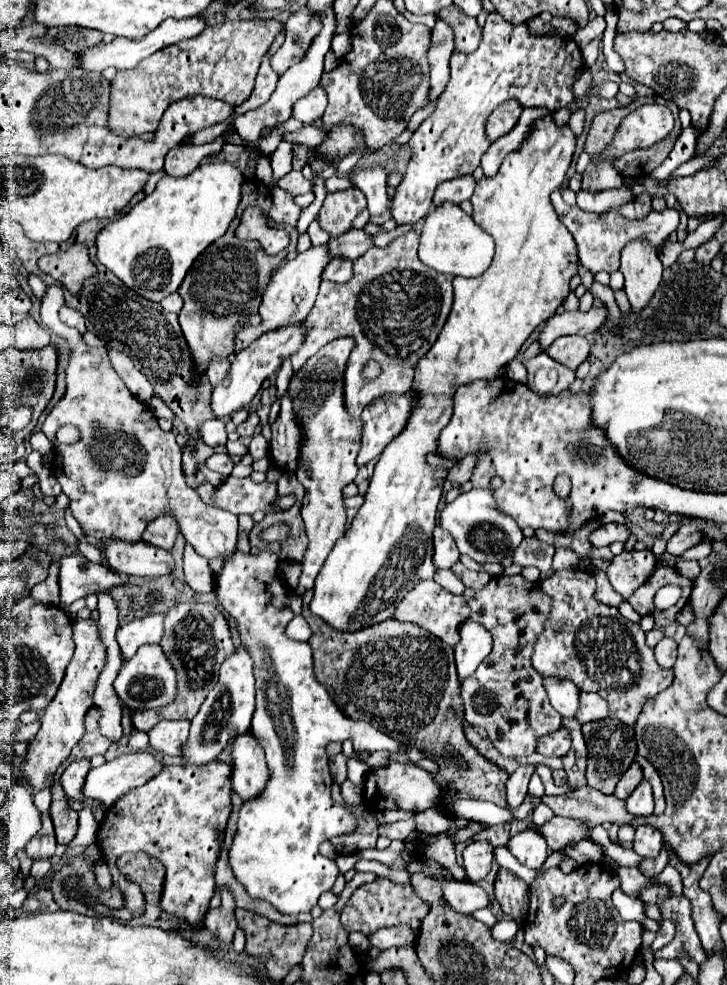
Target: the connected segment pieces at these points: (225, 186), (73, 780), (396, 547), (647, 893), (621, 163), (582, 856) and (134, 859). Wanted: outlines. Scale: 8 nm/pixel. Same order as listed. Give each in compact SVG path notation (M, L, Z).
M206 161L196 171L186 177L168 177L164 175L154 193L146 195L138 205L134 205L124 217L110 221L96 237L96 259L106 269L110 269L128 289L138 295L160 303L166 295L178 291L188 269L196 261L196 257L218 237L222 237L236 217L236 209L240 203L240 187L244 175L230 163L224 161Z
M84 759L84 761L72 761L64 769L64 773L60 775L60 783L62 783L62 789L64 789L66 795L82 801L86 809L94 809L100 803L88 803L88 799L84 799L84 795L80 795L80 783L84 783L84 775L88 773L88 769L90 769L90 761L88 759Z
M552 117L540 119L530 131L522 149L510 153L504 159L498 175L492 179L482 177L476 183L476 191L470 199L474 205L472 217L486 233L492 235L496 243L494 261L488 267L488 271L484 271L480 277L454 277L454 307L444 325L444 331L438 335L436 343L432 345L432 351L428 351L428 355L424 355L424 359L420 359L420 363L416 365L412 385L412 391L416 395L410 419L404 431L396 439L392 439L388 447L382 451L374 475L370 479L364 505L352 519L350 529L334 545L332 553L328 555L324 567L316 577L310 611L322 617L338 631L360 631L368 625L376 625L380 621L390 619L396 603L400 603L400 599L420 579L434 577L436 565L432 561L432 531L436 527L436 509L440 503L448 469L432 467L430 463L426 463L426 455L438 453L440 431L448 425L452 417L452 389L468 385L476 379L494 381L500 375L504 375L504 365L508 365L518 355L520 347L530 337L530 333L540 323L550 319L570 293L568 283L570 277L576 275L578 251L570 231L560 223L550 203L550 193L562 187L574 149L576 137L568 125L558 127Z
M657 884L647 889L646 887L642 888L638 893L638 899L644 901L644 903L660 903L660 899L664 899L666 893L670 893L668 885Z
M676 123L672 133L668 133L662 141L654 143L652 147L636 149L636 151L624 153L620 159L616 159L614 165L620 171L620 175L624 175L624 177L648 177L670 155L678 131L680 131L680 123Z
M583 840L565 847L563 850L560 850L560 852L574 859L580 866L586 863L599 863L602 857L601 850L601 844L590 840Z
M128 853L128 855L122 855L120 857L120 871L130 881L136 881L142 887L142 893L144 893L144 899L146 899L146 913L142 917L126 921L126 923L132 923L132 925L152 925L152 927L174 929L174 931L198 931L198 929L204 927L204 925L190 927L188 921L176 919L176 917L172 917L172 915L168 915L168 913L162 911L162 907L160 907L160 895L162 895L162 887L164 887L164 873L166 873L166 869L164 869L164 865L156 857L150 857L146 853Z

